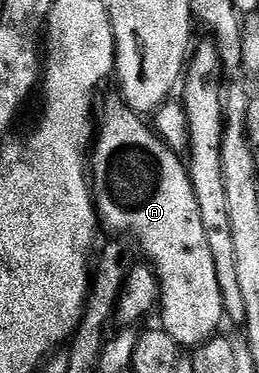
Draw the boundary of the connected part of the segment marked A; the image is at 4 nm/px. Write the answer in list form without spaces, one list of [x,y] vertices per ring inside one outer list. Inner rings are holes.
[[[114,96],[101,103],[102,127],[96,130],[92,142],[92,153],[88,158],[88,174],[92,179],[94,208],[103,227],[119,230],[119,235],[134,234],[137,249],[147,254],[149,261],[158,274],[162,289],[160,299],[161,329],[178,342],[179,347],[197,348],[215,337],[224,323],[224,307],[220,280],[216,276],[216,264],[212,260],[212,247],[204,232],[204,220],[200,216],[200,204],[196,204],[196,192],[192,188],[187,163],[168,148],[149,125],[135,114],[121,97]]]

